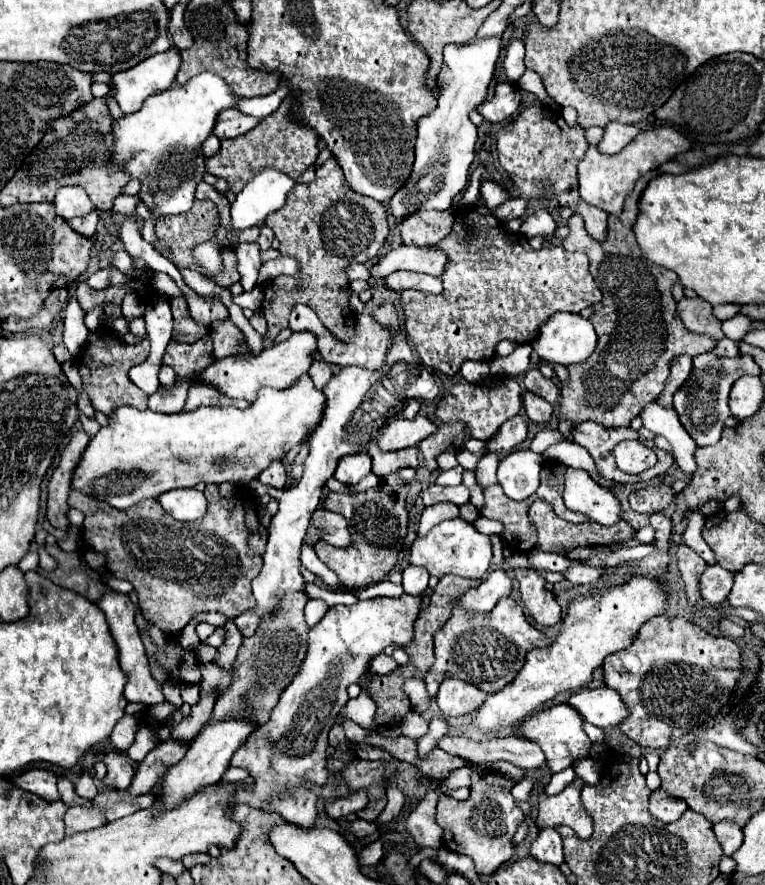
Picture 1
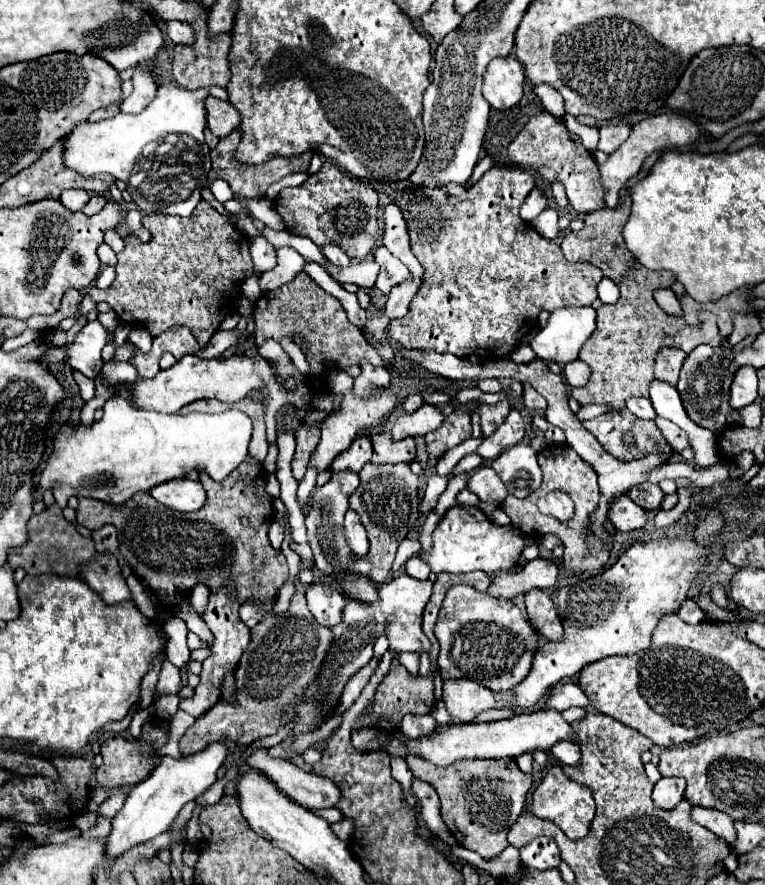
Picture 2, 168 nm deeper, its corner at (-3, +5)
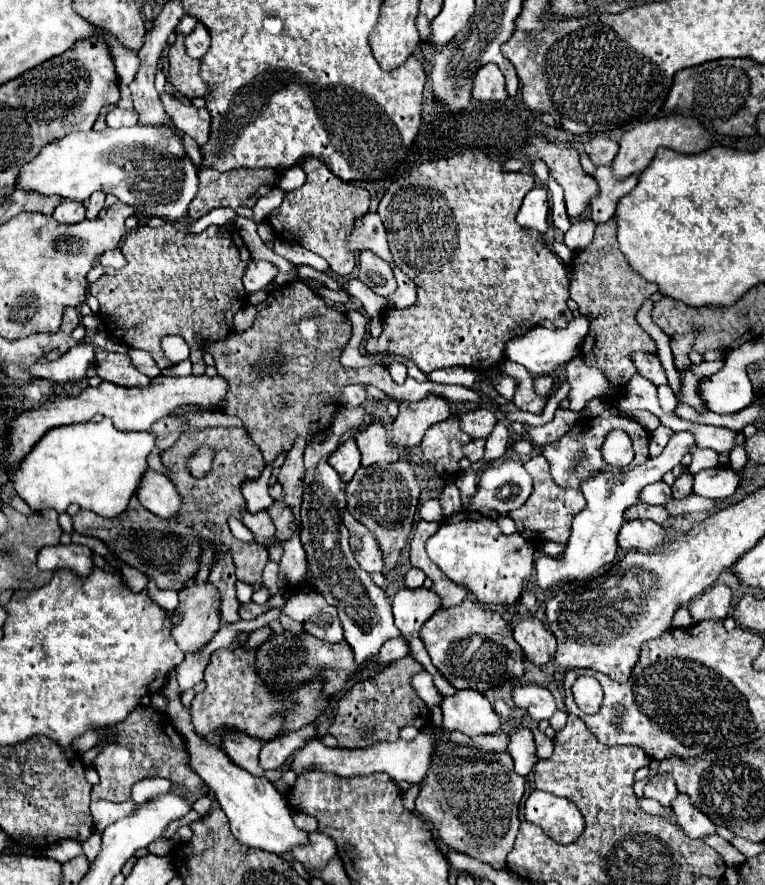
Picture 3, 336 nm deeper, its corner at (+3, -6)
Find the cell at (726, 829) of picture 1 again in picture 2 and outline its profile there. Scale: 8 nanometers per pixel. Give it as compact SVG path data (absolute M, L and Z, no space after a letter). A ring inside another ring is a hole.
M693 805L691 819L695 823L707 827L709 831L713 831L717 837L725 839L727 843L733 843L735 837L737 837L735 835L735 827L733 827L733 819L727 817L727 813L723 813L723 811L715 811L715 809Z

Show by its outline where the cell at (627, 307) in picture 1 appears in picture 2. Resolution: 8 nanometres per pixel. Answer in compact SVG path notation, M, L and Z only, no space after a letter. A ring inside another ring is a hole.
M627 193L623 207L619 207L619 209L605 207L605 209L585 215L585 227L579 233L567 233L561 243L561 249L563 249L567 261L581 261L581 263L591 263L591 265L599 267L603 271L603 275L609 277L611 281L615 281L621 291L621 299L615 305L601 305L597 309L597 327L591 333L591 337L585 341L585 345L579 353L579 359L591 367L591 381L581 389L571 389L571 395L579 401L579 405L607 403L607 405L611 405L611 409L621 409L629 397L649 397L649 385L655 379L653 377L655 353L661 347L679 347L685 353L691 353L701 343L707 343L713 347L719 347L719 343L721 343L721 337L717 331L717 321L715 321L717 317L713 313L705 311L705 315L699 315L699 317L703 317L699 325L687 325L683 319L667 315L657 305L657 301L653 299L653 291L659 287L671 287L675 277L669 271L643 269L643 265L639 265L639 261L635 261L635 257L629 253L629 249L625 247L623 235L621 235L629 213L631 213L631 197Z

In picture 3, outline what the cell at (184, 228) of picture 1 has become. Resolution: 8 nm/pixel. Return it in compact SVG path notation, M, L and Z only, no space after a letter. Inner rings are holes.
M171 224L129 230L121 244L127 260L125 268L105 268L105 274L89 286L89 294L99 300L99 318L105 332L129 348L149 352L159 368L171 364L157 350L157 344L165 334L179 334L191 348L193 374L205 374L201 342L229 336L235 312L247 304L241 278L251 256L243 246L245 242L233 224L209 226L193 236L177 232Z

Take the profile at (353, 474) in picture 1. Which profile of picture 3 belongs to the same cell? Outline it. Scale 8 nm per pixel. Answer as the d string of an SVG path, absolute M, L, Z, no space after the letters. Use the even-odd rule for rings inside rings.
M347 438L331 456L329 456L329 464L339 472L343 482L349 482L357 468L361 466L361 452L355 444L353 438Z

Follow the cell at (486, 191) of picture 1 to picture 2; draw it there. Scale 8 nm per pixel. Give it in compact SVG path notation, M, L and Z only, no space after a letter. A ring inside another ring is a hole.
M493 167L471 187L467 183L445 183L441 187L405 185L397 191L395 205L407 219L411 251L425 265L425 279L409 305L409 313L401 319L391 319L389 337L407 349L433 349L457 357L477 355L481 361L497 361L519 347L541 309L587 307L597 299L597 283L603 273L593 265L567 261L559 245L535 233L519 217L519 207L533 187L535 177L531 171L523 167Z

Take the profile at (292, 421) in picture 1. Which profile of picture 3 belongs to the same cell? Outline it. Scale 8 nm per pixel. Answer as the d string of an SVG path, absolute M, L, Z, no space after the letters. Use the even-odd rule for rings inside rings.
M109 418L51 428L15 472L15 492L37 512L53 508L61 514L69 504L79 504L99 516L113 518L127 508L129 498L137 492L153 450L157 450L153 432L121 432Z

